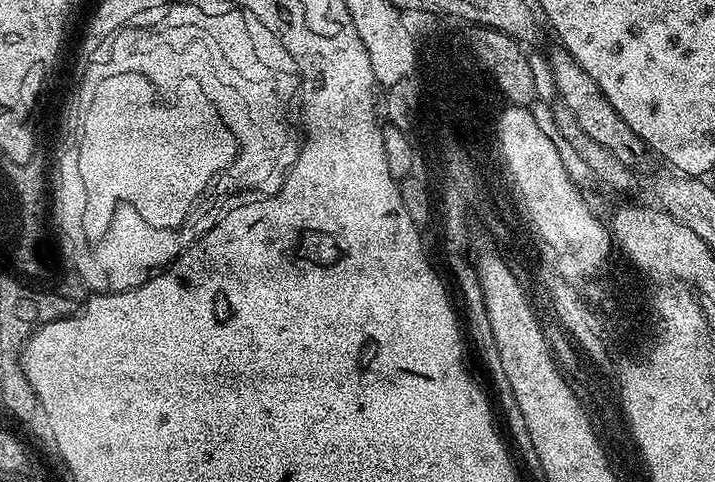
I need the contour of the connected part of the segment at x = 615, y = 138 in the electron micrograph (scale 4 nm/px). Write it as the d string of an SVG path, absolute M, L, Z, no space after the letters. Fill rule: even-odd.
M556 46L556 49L549 54L548 64L552 67L552 84L560 95L559 103L575 115L575 121L582 126L583 131L606 150L610 150L611 154L614 154L614 157L620 159L622 163L629 166L635 165L635 160L646 152L646 145L638 134L634 134L634 130L630 130L630 126L626 126L618 110L610 106L598 82L594 82L594 78L590 78L590 74L582 70L580 63L563 46Z

